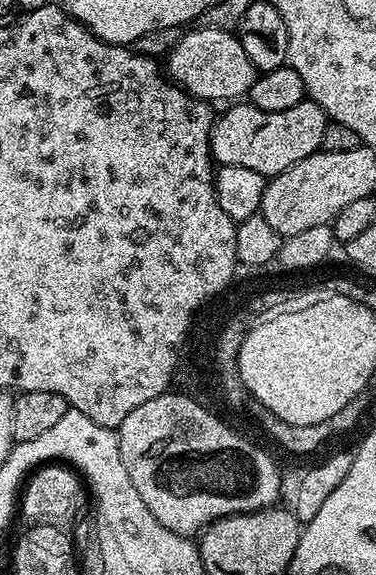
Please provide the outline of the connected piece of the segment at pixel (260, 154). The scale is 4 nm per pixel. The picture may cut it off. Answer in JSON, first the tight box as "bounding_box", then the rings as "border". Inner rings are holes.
{"bounding_box":[212,99,329,179],"border":[[[305,99],[298,103],[298,107],[290,107],[290,111],[277,113],[262,111],[251,103],[232,103],[225,109],[228,110],[221,117],[219,114],[212,123],[212,159],[217,166],[250,167],[250,171],[258,171],[264,178],[271,179],[310,154],[321,152],[322,134],[326,131],[329,119],[322,107],[318,107],[318,103]]]}

